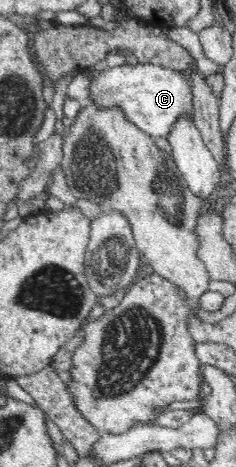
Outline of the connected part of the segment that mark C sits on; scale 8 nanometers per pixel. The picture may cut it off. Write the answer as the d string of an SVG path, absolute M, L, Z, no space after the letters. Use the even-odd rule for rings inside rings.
M138 63L115 66L95 74L97 76L89 91L91 103L94 102L98 108L120 106L125 117L152 138L166 137L172 132L175 122L183 116L192 119L195 117L192 86L183 72L159 65Z

